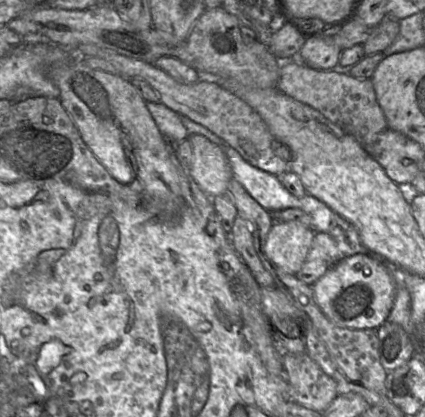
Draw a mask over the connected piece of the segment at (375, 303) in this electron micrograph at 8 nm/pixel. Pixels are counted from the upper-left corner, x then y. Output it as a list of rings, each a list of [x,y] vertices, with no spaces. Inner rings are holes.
[[[366,254],[342,257],[312,286],[323,314],[340,328],[377,329],[393,307],[395,285],[388,270]]]

